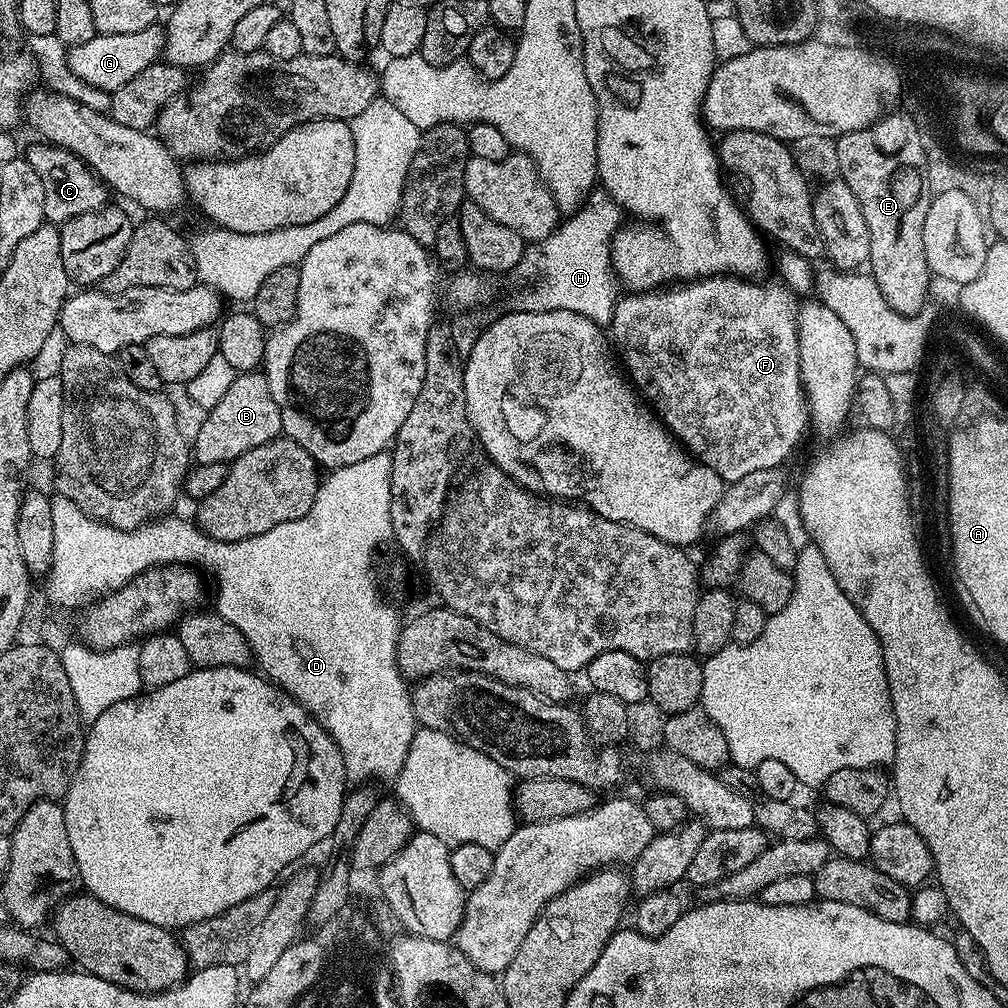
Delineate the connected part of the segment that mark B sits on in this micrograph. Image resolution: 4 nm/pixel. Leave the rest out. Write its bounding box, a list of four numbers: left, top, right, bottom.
[190,370,282,464]

